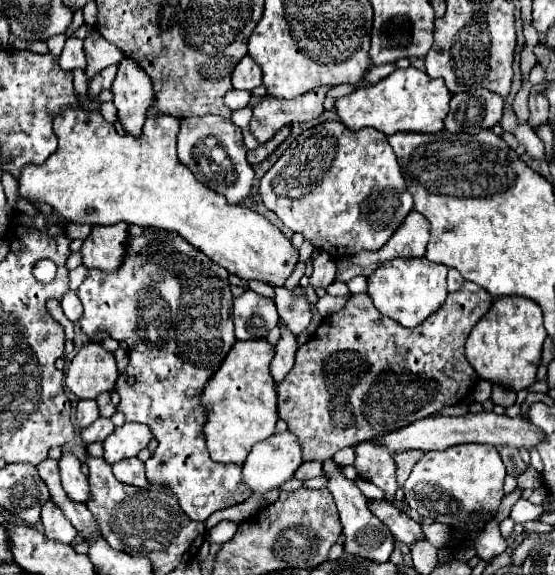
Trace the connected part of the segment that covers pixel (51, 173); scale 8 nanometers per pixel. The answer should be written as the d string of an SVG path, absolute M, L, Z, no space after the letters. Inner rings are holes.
M65 107L61 113L57 114L55 121L53 122L53 131L58 138L58 147L55 153L49 155L49 159L43 163L43 165L25 165L21 167L21 177L17 177L17 183L19 183L19 197L25 199L27 203L31 205L37 205L37 203L47 203L51 205L57 213L61 213L63 219L71 221L71 223L87 223L87 225L115 225L115 223L129 223L129 225L143 225L143 227L155 227L155 229L165 229L165 231L177 231L183 239L187 239L193 247L201 249L209 259L213 259L215 263L219 263L221 267L225 267L229 273L235 273L239 275L241 279L249 281L249 279L259 279L259 281L265 281L265 283L275 283L275 285L283 285L285 279L291 275L291 271L295 269L297 261L299 261L299 255L295 251L295 247L291 245L291 241L275 227L271 225L263 215L251 211L249 207L245 205L229 205L225 201L223 195L215 193L213 189L209 189L207 185L201 185L193 173L189 169L185 169L185 165L177 163L177 133L179 133L179 119L175 117L169 117L169 115L161 115L161 117L151 117L145 121L145 127L141 131L139 137L133 137L133 135L119 135L115 131L115 127L111 123L107 123L99 113L91 113L83 107Z

